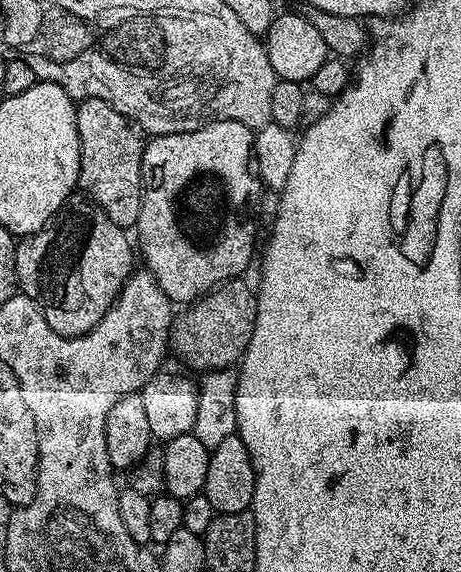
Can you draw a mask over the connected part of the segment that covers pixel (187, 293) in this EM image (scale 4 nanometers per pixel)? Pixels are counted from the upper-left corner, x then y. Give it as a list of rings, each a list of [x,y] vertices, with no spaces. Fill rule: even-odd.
[[[210,121],[207,125],[199,125],[194,131],[185,133],[175,133],[174,135],[153,136],[144,146],[142,155],[142,183],[144,184],[144,194],[142,199],[142,211],[140,218],[136,220],[134,233],[140,236],[138,241],[138,253],[144,256],[147,272],[162,287],[162,291],[167,295],[168,300],[173,303],[191,303],[200,300],[206,293],[212,292],[218,285],[223,285],[225,281],[230,281],[241,276],[240,273],[252,261],[252,248],[256,245],[256,225],[252,222],[252,197],[256,197],[262,190],[262,182],[254,172],[254,158],[252,155],[253,130],[248,129],[242,123],[233,121]]]

